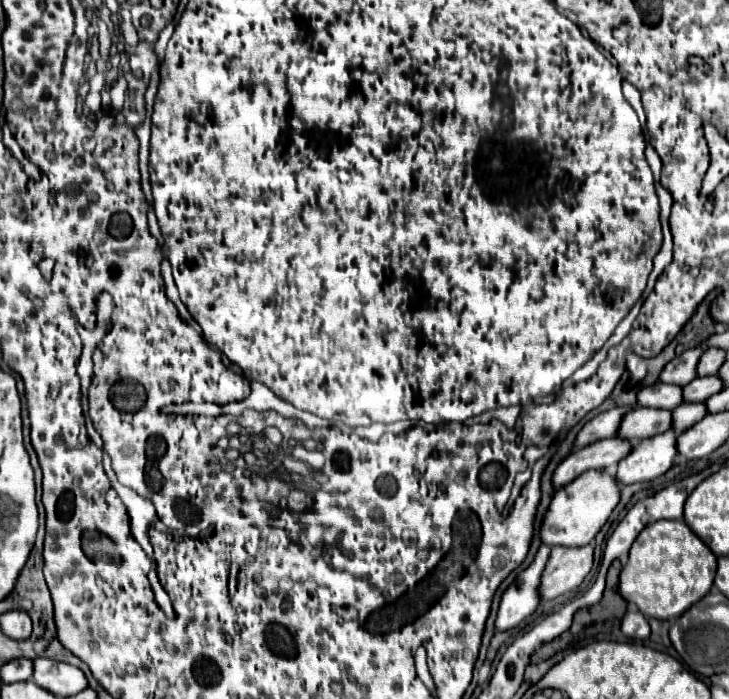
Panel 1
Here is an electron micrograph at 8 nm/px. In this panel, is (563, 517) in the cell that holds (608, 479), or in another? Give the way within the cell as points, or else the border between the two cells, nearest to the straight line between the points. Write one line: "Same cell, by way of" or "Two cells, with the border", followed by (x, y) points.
Same cell, by way of (579, 501)

